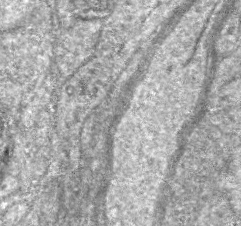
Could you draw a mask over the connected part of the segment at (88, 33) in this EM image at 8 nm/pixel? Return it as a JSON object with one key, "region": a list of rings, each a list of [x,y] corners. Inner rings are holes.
{"region":[[[77,18],[68,29],[62,29],[54,45],[54,62],[63,80],[67,80],[94,54],[103,20]]]}

